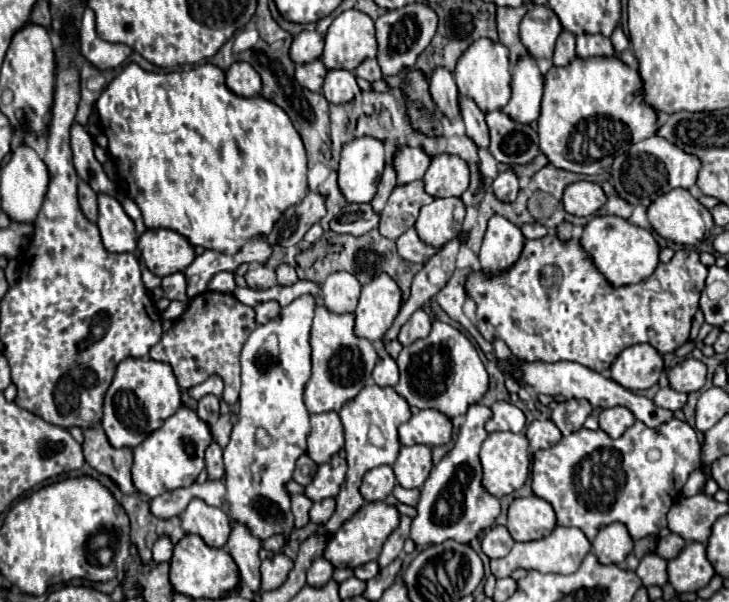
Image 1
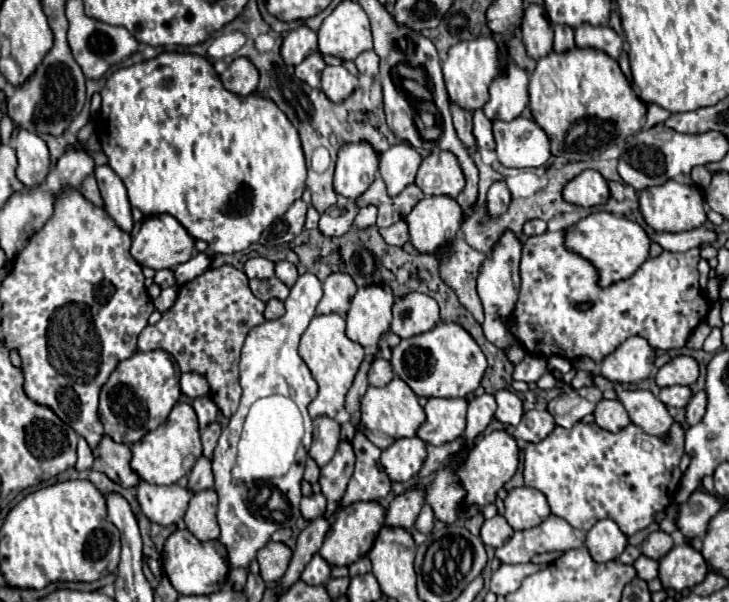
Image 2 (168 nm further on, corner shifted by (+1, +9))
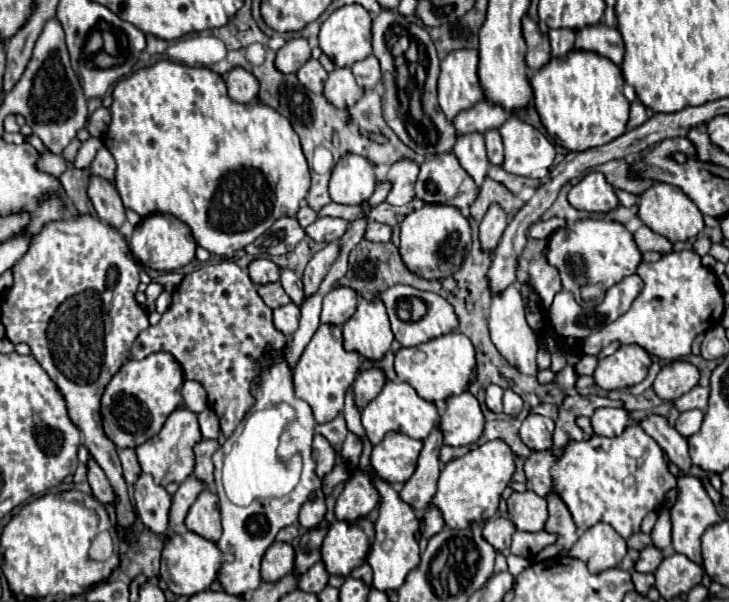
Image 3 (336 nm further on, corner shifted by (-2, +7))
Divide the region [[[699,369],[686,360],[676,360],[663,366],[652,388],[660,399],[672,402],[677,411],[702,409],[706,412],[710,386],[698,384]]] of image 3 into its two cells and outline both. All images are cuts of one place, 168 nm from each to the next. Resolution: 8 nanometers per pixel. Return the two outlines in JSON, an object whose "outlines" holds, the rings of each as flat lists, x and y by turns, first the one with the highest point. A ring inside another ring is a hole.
{"outlines":[[[676,360,661,368,652,388,660,399,672,402,698,385,699,379,697,366]],[[698,384,687,393,681,395,676,401,672,401,672,405,680,412,689,411,690,409,702,409,706,412,709,393,710,386,706,387]]]}

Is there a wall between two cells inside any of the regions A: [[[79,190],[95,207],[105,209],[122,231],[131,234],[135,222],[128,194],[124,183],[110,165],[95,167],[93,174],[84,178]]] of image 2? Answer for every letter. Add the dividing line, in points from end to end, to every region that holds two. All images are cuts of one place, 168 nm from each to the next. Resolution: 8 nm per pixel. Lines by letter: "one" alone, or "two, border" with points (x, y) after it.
A: two, border (93, 174), (99, 191), (104, 207)

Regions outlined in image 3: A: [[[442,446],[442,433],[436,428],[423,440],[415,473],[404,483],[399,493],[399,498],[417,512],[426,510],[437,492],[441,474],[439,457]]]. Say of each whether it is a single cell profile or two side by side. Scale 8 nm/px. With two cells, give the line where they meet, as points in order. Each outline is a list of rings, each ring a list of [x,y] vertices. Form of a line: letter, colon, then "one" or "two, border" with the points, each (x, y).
A: one

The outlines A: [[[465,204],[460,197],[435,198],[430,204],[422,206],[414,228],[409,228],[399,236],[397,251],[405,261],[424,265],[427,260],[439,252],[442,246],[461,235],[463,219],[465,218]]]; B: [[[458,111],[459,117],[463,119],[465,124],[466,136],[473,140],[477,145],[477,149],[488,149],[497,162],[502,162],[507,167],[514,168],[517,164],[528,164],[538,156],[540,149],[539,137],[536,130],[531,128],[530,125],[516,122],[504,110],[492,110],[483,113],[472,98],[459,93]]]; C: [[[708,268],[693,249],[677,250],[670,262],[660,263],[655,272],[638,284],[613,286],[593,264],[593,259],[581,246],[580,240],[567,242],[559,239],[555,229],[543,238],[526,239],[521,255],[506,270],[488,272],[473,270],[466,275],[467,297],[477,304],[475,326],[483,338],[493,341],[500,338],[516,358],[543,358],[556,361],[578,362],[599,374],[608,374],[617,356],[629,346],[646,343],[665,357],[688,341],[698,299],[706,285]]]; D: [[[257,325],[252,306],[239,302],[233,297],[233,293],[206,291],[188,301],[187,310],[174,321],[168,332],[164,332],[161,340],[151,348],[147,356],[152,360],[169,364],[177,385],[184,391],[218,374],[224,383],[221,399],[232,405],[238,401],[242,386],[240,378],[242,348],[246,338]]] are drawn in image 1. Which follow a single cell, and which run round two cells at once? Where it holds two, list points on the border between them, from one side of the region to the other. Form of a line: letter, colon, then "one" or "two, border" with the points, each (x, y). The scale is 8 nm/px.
A: two, border (414, 228), (416, 233), (426, 243), (440, 248)
B: two, border (485, 113), (484, 121), (489, 137), (488, 148)
C: one
D: one

